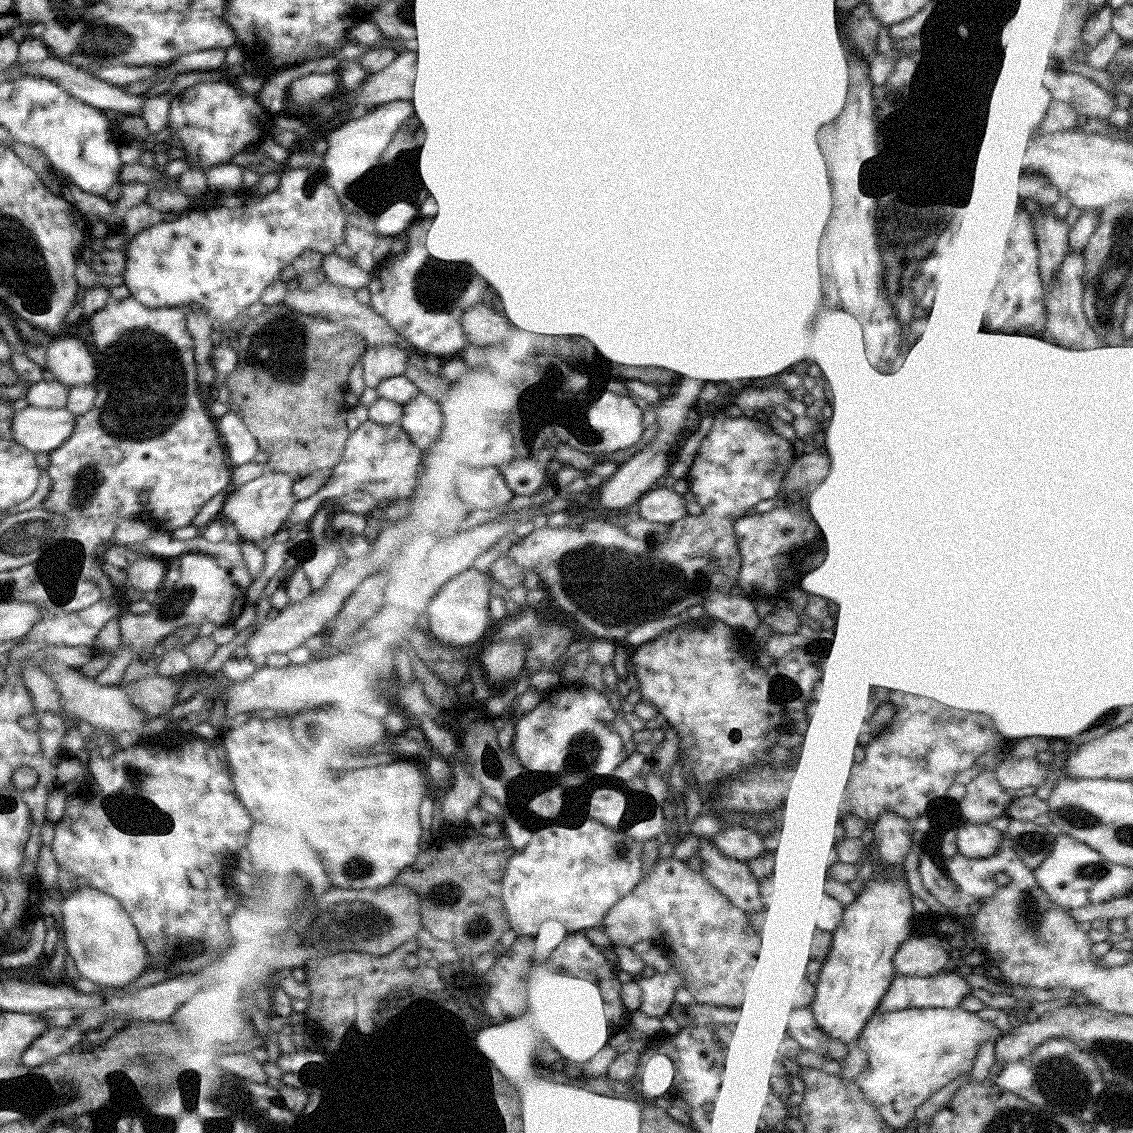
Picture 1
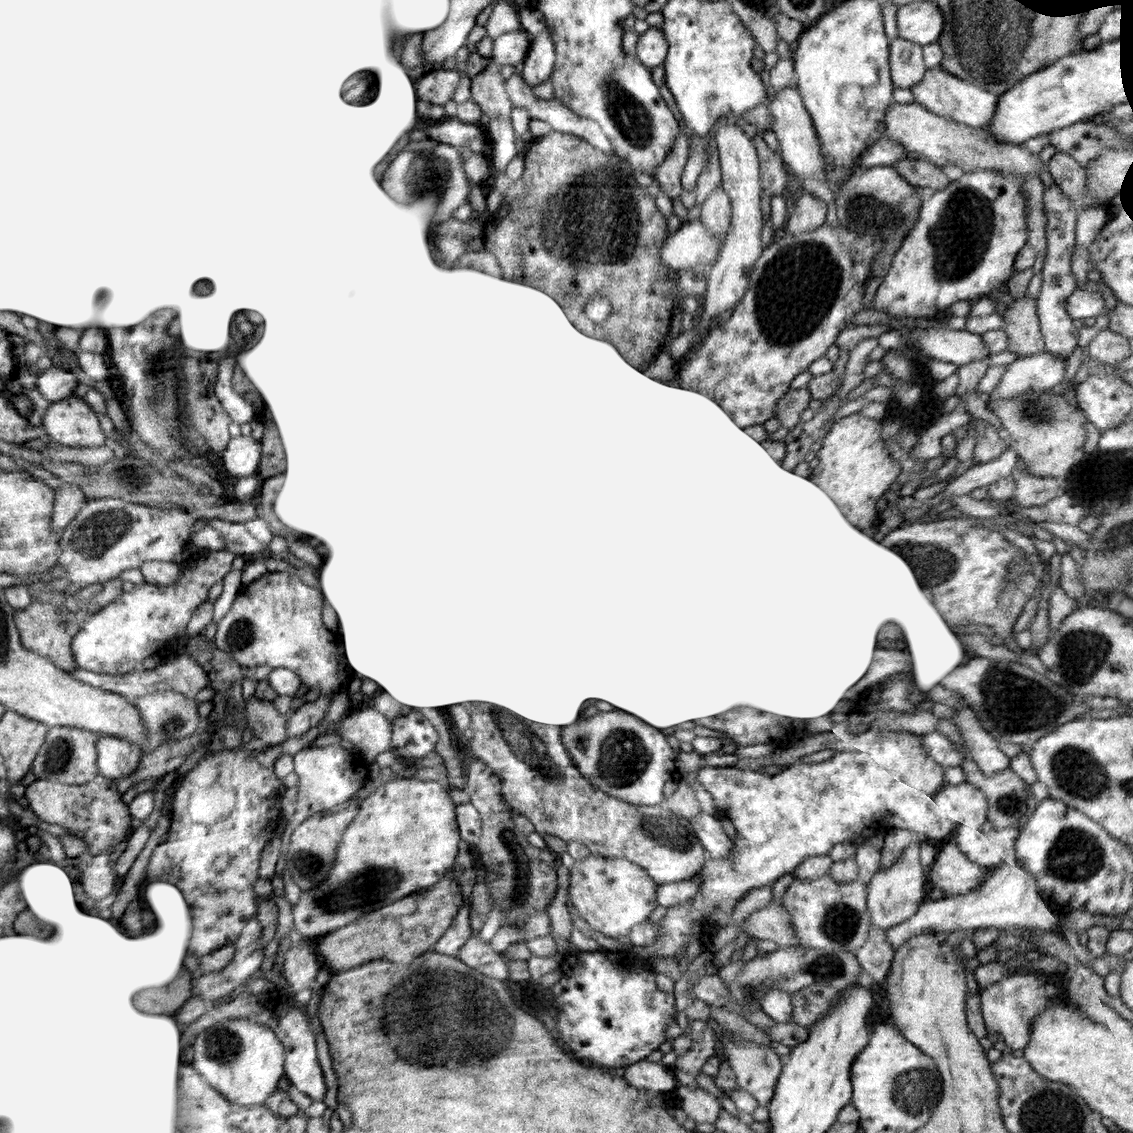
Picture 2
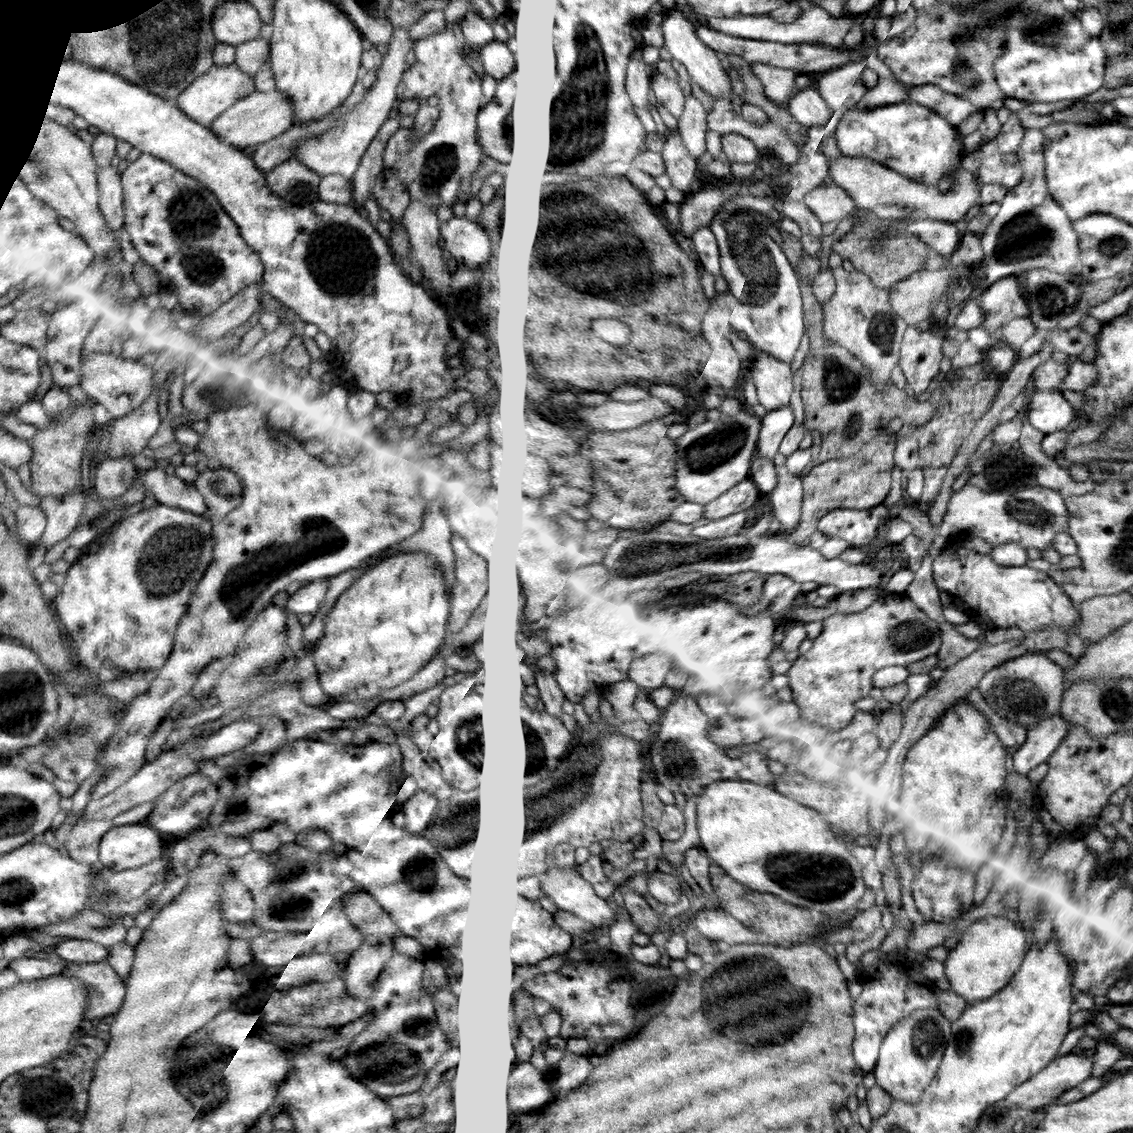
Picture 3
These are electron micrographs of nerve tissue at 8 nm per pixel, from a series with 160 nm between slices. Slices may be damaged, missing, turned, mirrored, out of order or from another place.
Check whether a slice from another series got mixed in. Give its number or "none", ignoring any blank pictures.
none

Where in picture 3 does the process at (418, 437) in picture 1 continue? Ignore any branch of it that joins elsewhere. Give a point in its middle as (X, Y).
(773, 427)

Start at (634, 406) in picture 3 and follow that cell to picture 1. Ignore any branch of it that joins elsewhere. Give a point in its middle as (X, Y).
(606, 421)

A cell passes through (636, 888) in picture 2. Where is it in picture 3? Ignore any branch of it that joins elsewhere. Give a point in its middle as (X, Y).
(568, 891)

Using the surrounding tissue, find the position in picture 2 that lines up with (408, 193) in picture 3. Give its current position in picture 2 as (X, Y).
(732, 210)

